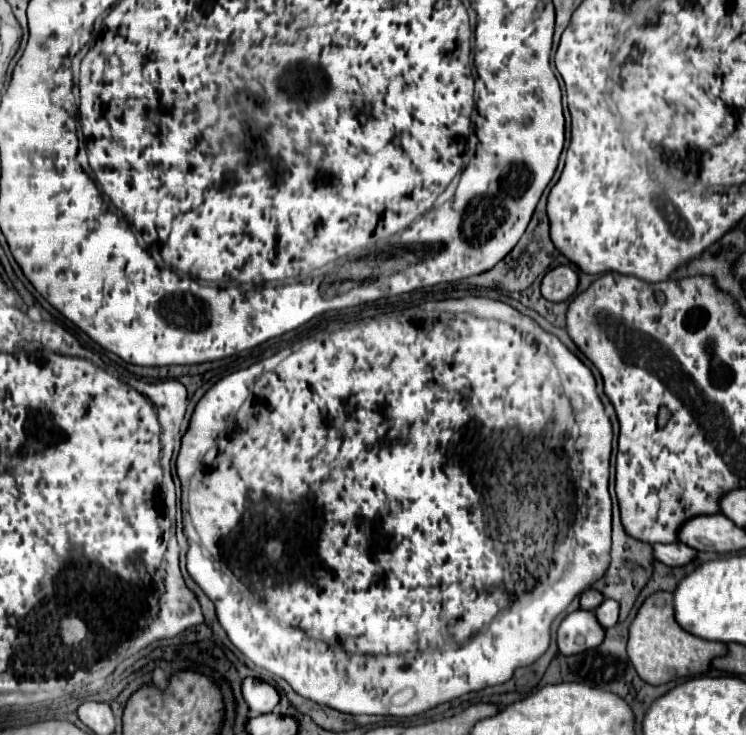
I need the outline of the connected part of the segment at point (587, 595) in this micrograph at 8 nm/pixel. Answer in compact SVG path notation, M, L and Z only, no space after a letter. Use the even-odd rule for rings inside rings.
M586 589L580 595L580 609L586 611L594 611L594 607L598 607L604 601L604 595L600 595L600 591L596 589Z

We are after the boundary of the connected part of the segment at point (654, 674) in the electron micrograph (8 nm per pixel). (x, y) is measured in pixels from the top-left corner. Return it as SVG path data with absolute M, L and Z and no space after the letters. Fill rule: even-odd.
M666 591L652 593L638 609L628 629L628 657L636 673L650 685L662 685L678 677L702 675L710 669L710 661L726 653L726 643L706 641L686 633L676 619L672 619L672 595Z

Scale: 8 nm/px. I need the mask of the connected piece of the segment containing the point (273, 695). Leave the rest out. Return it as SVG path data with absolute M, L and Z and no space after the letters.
M246 677L242 681L242 697L250 709L250 717L270 713L280 701L278 691L270 683L252 677Z

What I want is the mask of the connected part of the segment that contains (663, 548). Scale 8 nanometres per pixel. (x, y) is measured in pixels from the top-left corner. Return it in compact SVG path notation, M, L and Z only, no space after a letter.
M656 543L652 545L652 549L654 549L654 557L668 567L686 565L696 555L696 551L692 551L690 547L684 547L684 543Z

